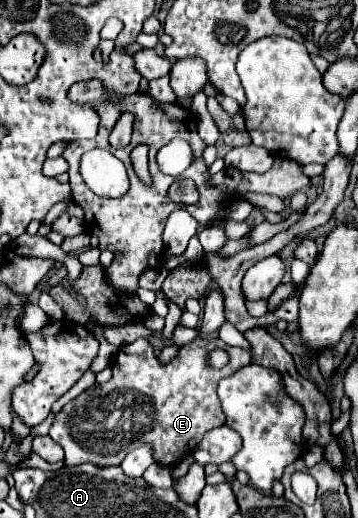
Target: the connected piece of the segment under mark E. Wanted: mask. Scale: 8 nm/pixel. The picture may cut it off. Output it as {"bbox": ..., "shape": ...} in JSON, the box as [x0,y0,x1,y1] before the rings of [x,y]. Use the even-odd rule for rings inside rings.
{"bbox":[49,337,251,467],"shape":[[[197,337],[193,343],[181,347],[177,357],[169,365],[161,365],[153,353],[151,343],[147,339],[137,339],[129,345],[123,345],[117,351],[115,361],[117,363],[113,363],[111,367],[113,377],[103,385],[93,385],[91,389],[83,391],[79,397],[69,401],[49,429],[49,433],[53,433],[53,441],[65,449],[65,465],[69,467],[79,463],[93,463],[99,467],[119,465],[129,453],[129,449],[135,449],[141,443],[153,443],[155,461],[163,465],[173,465],[179,459],[183,459],[183,455],[191,455],[205,431],[225,425],[225,415],[217,397],[219,379],[231,377],[239,367],[249,365],[251,353],[239,347],[231,347],[217,337],[211,337],[209,341],[201,341],[201,337]],[[213,349],[225,349],[229,353],[229,361],[225,367],[211,369],[207,365],[209,351]]]}

